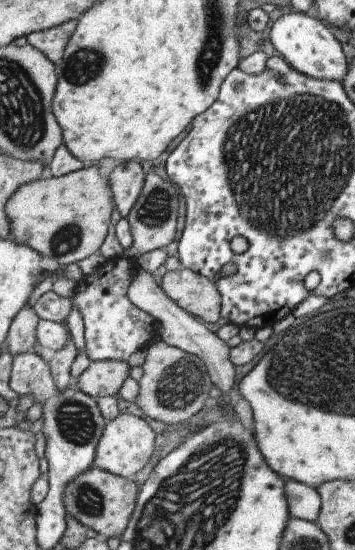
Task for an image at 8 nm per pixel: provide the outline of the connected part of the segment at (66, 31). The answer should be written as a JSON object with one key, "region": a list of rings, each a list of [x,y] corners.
{"region":[[[69,20],[48,30],[31,32],[28,36],[25,36],[27,43],[42,52],[53,65],[57,66],[62,60],[64,47],[68,38],[72,36],[76,23],[75,20]]]}

